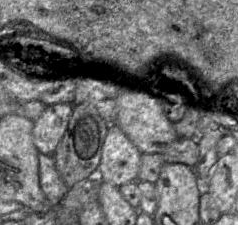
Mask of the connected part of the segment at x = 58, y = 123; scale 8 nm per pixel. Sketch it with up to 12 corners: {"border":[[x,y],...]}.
{"border":[[73,104],[47,106],[34,122],[38,152],[53,156]]}

